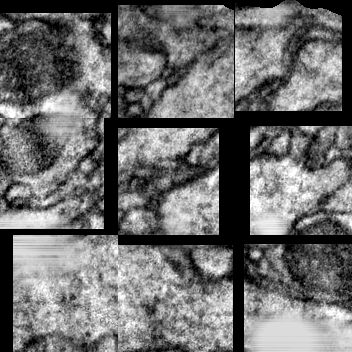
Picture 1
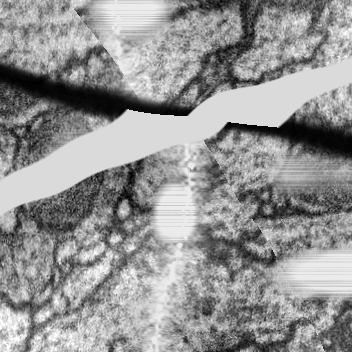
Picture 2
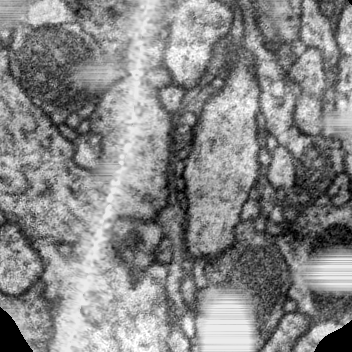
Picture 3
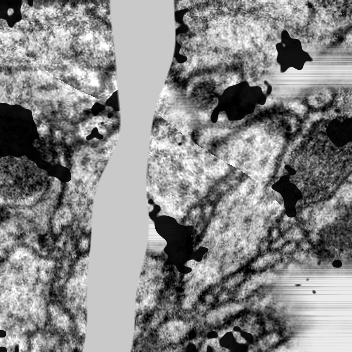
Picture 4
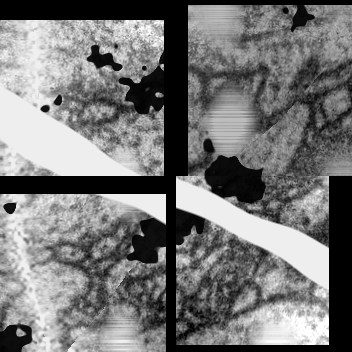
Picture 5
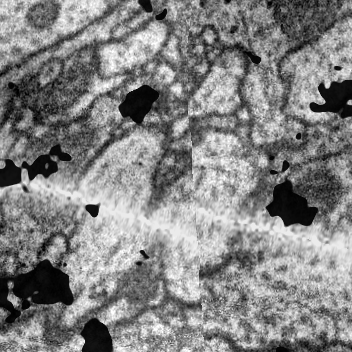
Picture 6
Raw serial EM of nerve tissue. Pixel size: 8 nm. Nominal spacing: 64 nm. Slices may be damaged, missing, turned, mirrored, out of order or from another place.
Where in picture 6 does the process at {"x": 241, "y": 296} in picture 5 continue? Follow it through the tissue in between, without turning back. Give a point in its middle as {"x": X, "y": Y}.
{"x": 52, "y": 69}

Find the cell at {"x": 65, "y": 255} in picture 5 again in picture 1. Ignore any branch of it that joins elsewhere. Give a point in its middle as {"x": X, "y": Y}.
{"x": 282, "y": 145}

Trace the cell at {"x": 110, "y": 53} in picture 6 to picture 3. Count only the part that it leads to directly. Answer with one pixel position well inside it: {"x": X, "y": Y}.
{"x": 306, "y": 70}

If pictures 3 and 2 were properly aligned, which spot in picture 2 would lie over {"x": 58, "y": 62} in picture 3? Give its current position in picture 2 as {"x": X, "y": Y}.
{"x": 334, "y": 167}

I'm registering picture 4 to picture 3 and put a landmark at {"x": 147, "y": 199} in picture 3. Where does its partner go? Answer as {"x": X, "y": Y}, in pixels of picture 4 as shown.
{"x": 207, "y": 161}

